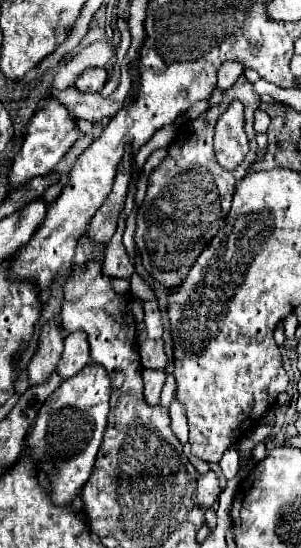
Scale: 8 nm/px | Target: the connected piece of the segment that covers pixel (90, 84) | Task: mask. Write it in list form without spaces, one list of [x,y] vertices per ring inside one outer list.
[[[87,68],[75,80],[75,88],[81,92],[99,92],[99,90],[103,90],[105,82],[107,82],[107,70],[105,68]]]

